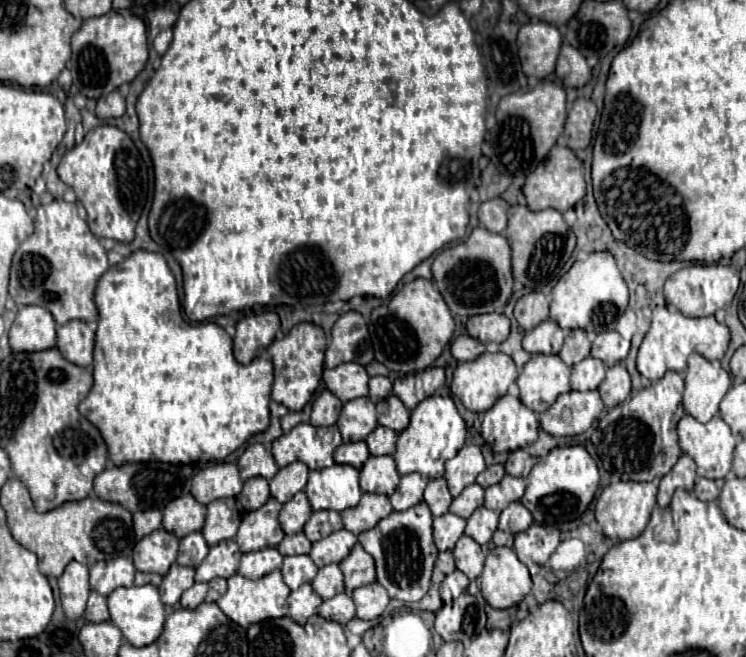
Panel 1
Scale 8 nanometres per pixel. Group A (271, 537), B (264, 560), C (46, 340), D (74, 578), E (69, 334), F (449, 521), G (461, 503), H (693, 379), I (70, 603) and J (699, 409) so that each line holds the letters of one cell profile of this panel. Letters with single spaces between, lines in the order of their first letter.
A
B
C
D I
E
F
G
H J

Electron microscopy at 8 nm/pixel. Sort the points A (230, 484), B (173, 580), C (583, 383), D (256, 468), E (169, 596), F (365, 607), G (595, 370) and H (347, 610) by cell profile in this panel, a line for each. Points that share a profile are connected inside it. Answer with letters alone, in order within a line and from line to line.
A
B E
C G
D
F
H

